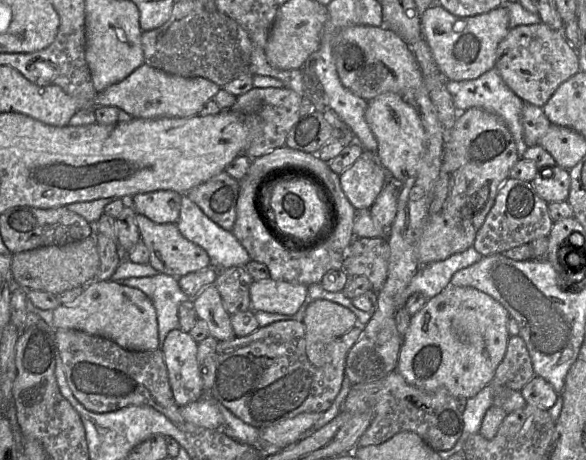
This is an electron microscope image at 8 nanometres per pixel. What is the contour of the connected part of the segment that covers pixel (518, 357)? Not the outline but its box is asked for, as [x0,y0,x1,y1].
[492,336,534,391]

